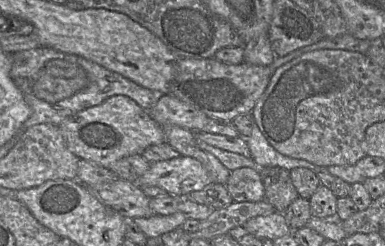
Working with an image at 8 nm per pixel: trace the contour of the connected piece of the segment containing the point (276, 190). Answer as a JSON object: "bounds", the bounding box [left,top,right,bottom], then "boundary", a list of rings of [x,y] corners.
{"bounds":[259,167,299,213],"boundary":[[[264,167],[259,168],[259,173],[265,191],[264,200],[272,205],[276,212],[284,213],[299,197],[290,171],[282,167]]]}

